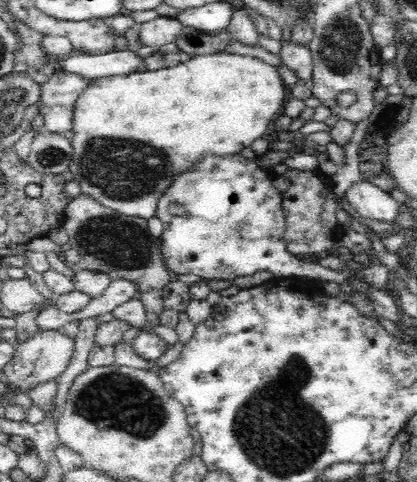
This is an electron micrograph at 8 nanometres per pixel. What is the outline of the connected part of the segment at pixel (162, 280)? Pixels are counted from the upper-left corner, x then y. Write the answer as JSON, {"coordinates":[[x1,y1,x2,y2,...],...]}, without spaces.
{"coordinates":[[81,193,64,208,64,229,68,234,68,245,80,253,81,260,72,269,97,271,108,274,113,280,125,279,138,284,140,300,147,316,146,325,158,327,163,306,163,287,174,277,161,253,161,239,153,236,148,222,143,217,129,216,106,207]]}

